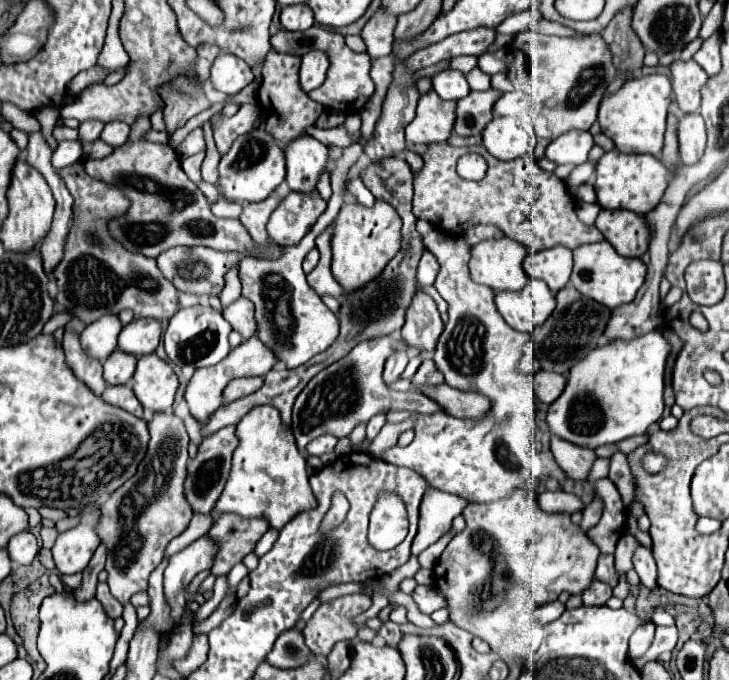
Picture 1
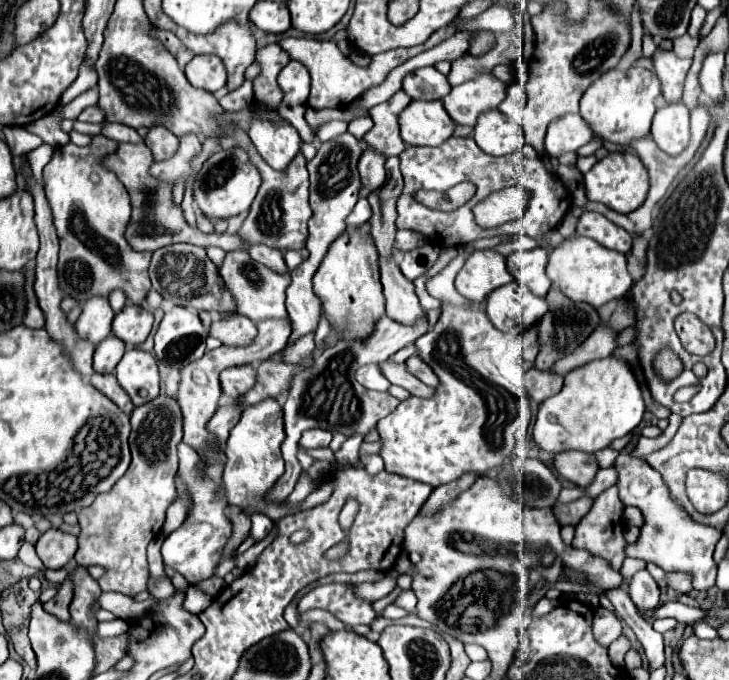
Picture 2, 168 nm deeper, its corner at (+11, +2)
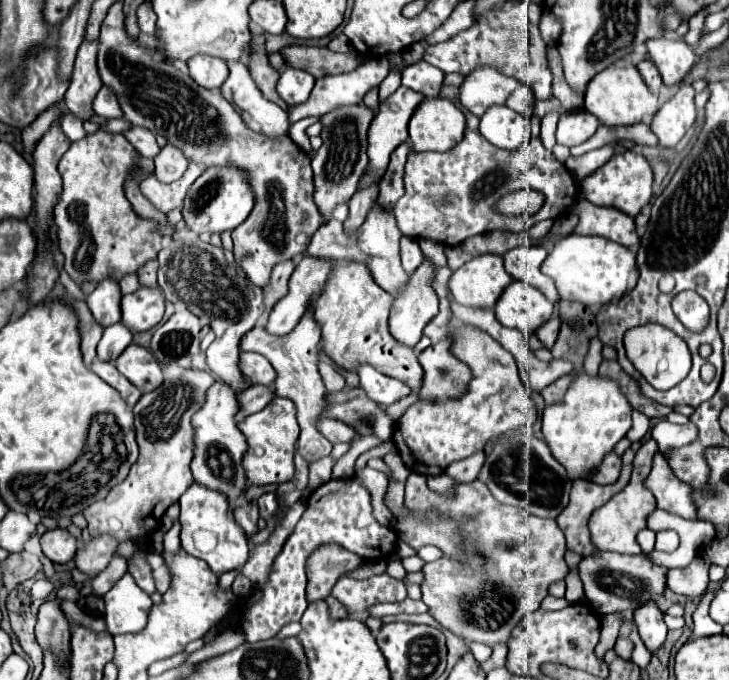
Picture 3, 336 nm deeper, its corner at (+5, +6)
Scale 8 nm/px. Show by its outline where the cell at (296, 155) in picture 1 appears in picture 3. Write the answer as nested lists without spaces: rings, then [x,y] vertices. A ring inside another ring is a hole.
[[[228,61],[230,75],[222,85],[222,95],[238,109],[242,121],[256,133],[264,133],[272,139],[288,135],[290,123],[286,111],[262,97],[252,81],[248,69],[240,61]]]

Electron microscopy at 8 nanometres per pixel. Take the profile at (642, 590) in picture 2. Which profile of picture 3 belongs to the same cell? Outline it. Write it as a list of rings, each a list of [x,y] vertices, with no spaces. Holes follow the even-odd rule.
[[[648,601],[634,611],[634,623],[638,627],[640,639],[644,641],[646,649],[654,655],[664,645],[666,631],[668,631],[662,611],[654,601]]]

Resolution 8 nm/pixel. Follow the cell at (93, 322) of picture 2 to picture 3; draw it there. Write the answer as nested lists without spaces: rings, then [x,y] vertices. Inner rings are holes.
[[[100,281],[98,287],[88,295],[86,303],[102,327],[120,321],[120,285],[118,281]]]

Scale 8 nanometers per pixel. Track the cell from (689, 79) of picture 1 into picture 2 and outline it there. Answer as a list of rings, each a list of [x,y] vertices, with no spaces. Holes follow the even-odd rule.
[[[660,51],[654,57],[654,73],[662,83],[662,95],[666,103],[682,101],[684,79],[690,65],[692,65],[692,59],[682,59],[672,51]]]

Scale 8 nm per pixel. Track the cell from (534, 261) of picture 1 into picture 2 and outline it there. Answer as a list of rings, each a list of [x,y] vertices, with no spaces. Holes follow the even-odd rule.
[[[530,249],[522,253],[512,253],[506,261],[508,271],[520,285],[526,285],[534,295],[544,297],[552,285],[546,275],[548,265],[548,251],[546,249]]]

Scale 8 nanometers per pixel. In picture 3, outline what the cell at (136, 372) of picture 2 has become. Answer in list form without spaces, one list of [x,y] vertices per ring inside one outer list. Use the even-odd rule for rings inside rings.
[[[128,345],[124,353],[116,359],[116,367],[122,375],[130,377],[130,381],[142,391],[154,391],[156,387],[162,385],[162,369],[156,357],[140,345]]]

